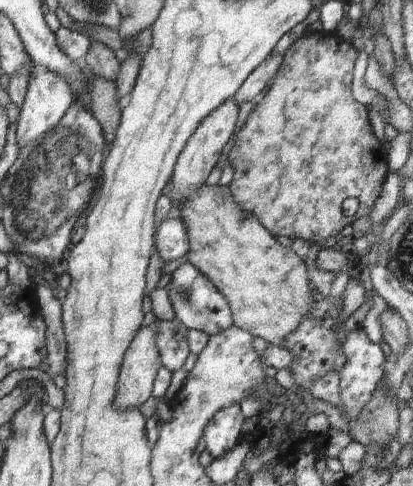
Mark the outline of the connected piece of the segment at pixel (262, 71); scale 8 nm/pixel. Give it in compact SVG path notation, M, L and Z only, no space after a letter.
M283 52L279 54L270 54L262 65L259 65L253 72L244 80L244 83L235 96L232 98L235 104L239 106L241 103L246 103L247 101L253 100L255 96L258 96L266 86L268 82L276 76L279 67L283 62Z

